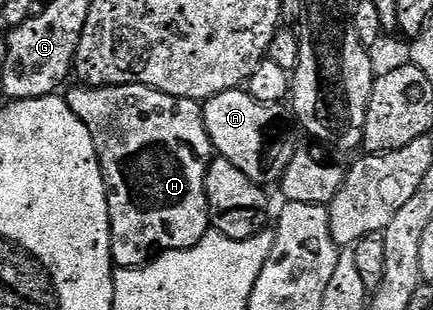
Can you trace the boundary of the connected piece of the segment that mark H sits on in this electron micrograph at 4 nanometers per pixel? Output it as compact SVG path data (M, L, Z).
M145 84L75 87L66 92L66 99L70 110L74 110L86 130L90 130L90 138L94 138L94 150L108 191L113 265L116 268L140 268L157 250L195 246L210 231L206 174L214 159L214 149L206 130L203 107L190 98L178 98Z

